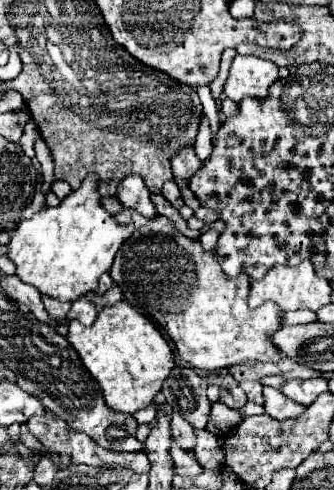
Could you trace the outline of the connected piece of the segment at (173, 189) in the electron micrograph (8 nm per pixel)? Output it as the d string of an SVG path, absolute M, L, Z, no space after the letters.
M173 180L165 182L165 186L163 186L161 194L163 194L163 196L169 200L169 202L171 202L171 206L173 206L173 208L181 208L181 206L183 206L181 192L179 192L179 188L177 188L177 184L175 184Z

